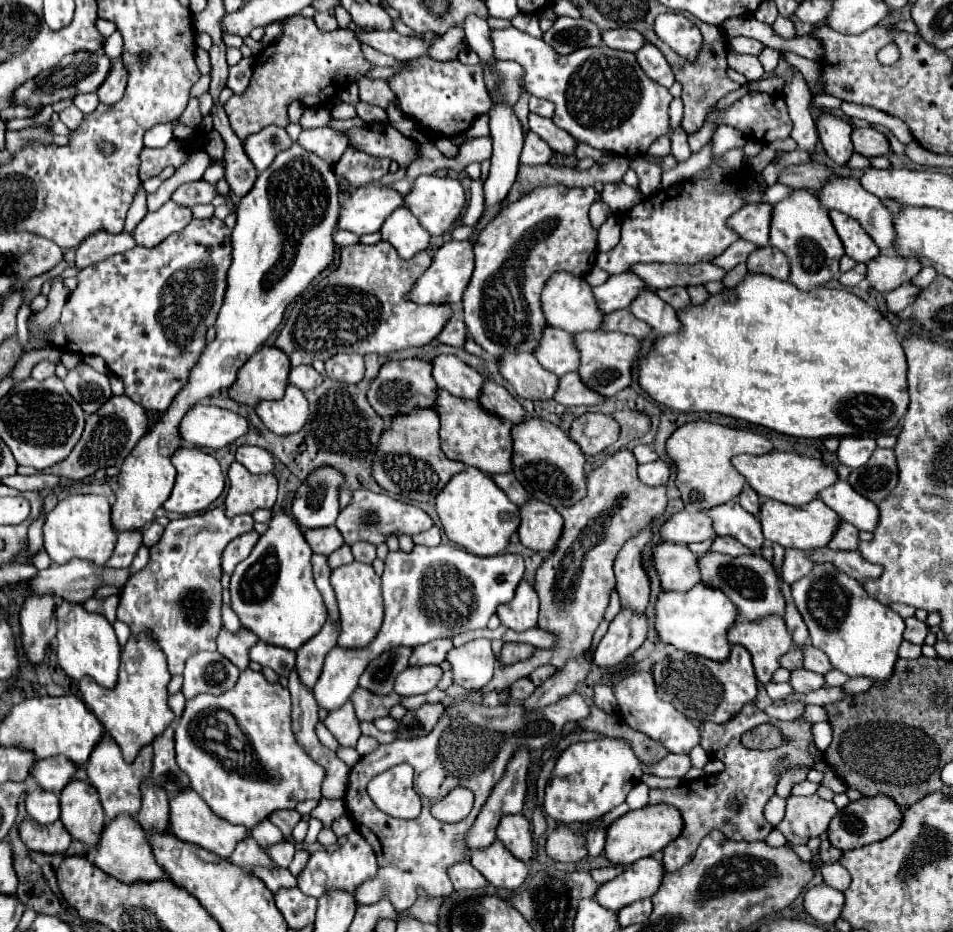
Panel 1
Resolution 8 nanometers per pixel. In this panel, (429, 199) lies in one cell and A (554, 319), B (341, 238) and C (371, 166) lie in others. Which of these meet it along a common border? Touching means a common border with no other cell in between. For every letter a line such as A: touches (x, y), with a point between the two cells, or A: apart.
A: apart
B: apart
C: apart

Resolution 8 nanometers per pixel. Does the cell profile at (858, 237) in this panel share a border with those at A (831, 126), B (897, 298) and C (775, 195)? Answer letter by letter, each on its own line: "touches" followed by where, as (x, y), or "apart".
A: apart
B: apart
C: apart

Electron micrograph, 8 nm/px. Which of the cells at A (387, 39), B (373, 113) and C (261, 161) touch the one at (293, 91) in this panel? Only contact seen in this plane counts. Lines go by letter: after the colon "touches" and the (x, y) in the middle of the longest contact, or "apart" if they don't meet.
A: touches (356, 38)
B: touches (373, 105)
C: touches (262, 129)

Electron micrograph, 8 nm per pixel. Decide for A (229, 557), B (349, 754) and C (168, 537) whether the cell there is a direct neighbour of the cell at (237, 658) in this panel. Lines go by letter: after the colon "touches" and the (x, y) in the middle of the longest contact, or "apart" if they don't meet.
A: apart
B: apart
C: touches (216, 638)

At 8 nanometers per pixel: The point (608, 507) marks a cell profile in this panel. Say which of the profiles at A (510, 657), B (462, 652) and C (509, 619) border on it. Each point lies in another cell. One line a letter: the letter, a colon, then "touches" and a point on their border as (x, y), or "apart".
A: touches (521, 659)
B: touches (490, 680)
C: touches (539, 604)

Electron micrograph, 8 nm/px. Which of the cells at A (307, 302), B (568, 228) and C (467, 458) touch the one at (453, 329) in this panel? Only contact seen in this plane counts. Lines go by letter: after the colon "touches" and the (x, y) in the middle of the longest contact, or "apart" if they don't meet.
A: touches (444, 325)
B: touches (463, 322)
C: apart

